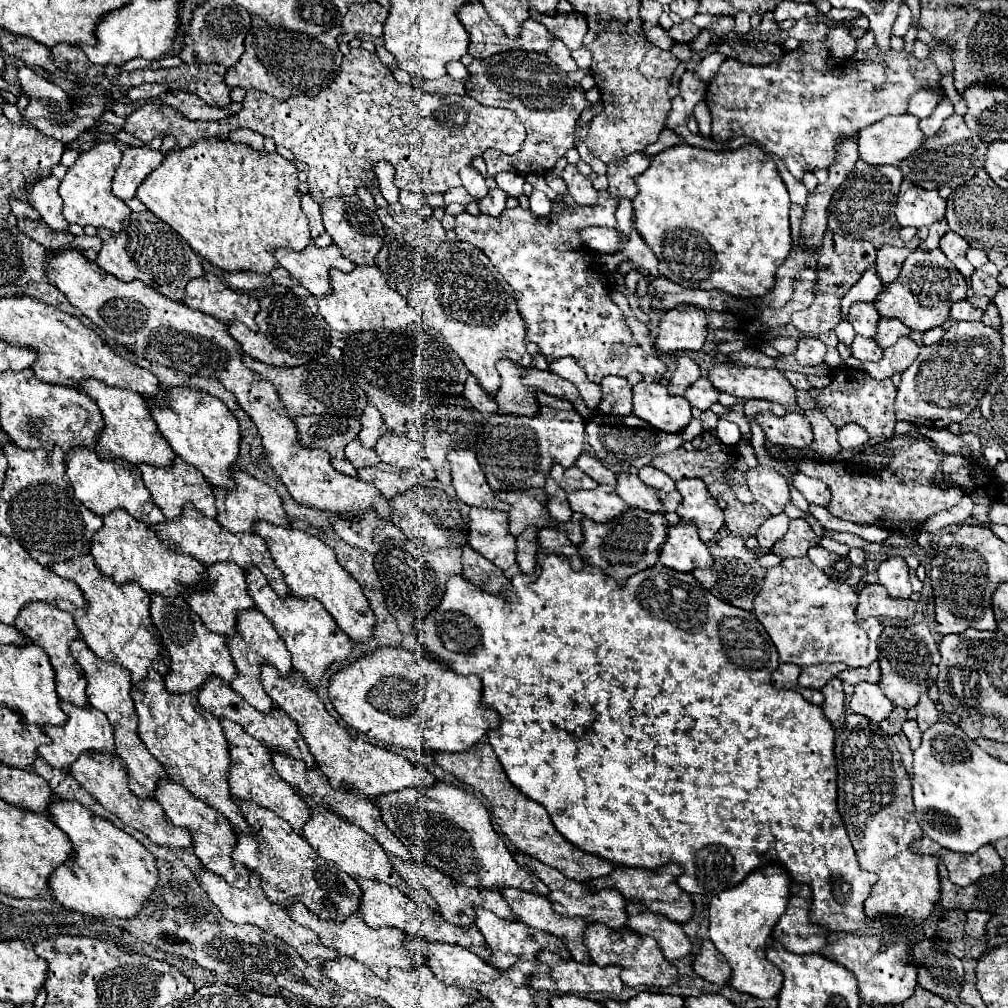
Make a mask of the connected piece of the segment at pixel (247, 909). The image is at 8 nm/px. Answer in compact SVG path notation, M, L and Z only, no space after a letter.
M205 869L197 873L197 879L199 879L201 887L209 893L211 901L221 909L223 917L229 919L231 923L251 923L251 925L257 925L257 927L261 927L263 931L273 933L275 937L283 939L283 941L285 941L287 945L291 945L305 961L315 963L315 965L323 965L323 963L327 963L327 961L337 961L337 959L339 959L337 949L325 947L325 945L319 941L319 937L317 937L315 933L311 933L309 929L305 929L305 927L301 927L301 925L297 925L297 923L287 915L285 909L281 909L281 907L277 907L277 905L273 905L273 903L269 901L269 897L265 895L265 891L263 891L263 887L261 887L261 881L259 881L259 875L257 875L257 873L251 873L251 879L249 879L247 889L235 889L235 887L231 887L223 877L213 875L213 873L205 871Z

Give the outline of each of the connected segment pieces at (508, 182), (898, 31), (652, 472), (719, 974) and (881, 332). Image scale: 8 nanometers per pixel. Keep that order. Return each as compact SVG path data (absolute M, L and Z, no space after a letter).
M501 171L495 175L497 185L509 195L509 197L519 197L523 193L523 183L525 177L517 175L517 173L509 173L509 171Z
M903 3L901 9L899 9L899 17L897 17L897 21L895 21L895 25L892 27L892 35L903 37L903 35L909 31L909 27L911 27L911 11L909 11L909 7Z
M645 465L639 469L639 479L653 487L653 489L661 489L661 491L675 491L675 481L671 477L667 477L663 471L651 467L651 465Z
M711 939L703 941L701 953L693 961L693 969L697 975L701 975L703 979L707 979L715 985L723 985L731 979L731 967L729 967L727 959L715 949Z
M881 317L877 323L877 333L875 333L875 341L879 343L879 347L889 347L893 345L899 337L909 335L911 329L907 325L903 325L899 319L885 319Z

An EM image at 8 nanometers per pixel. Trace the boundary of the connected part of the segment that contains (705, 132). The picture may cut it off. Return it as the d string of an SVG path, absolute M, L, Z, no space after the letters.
M699 101L695 105L695 111L693 111L697 123L699 123L699 133L703 137L711 137L711 113L709 113L709 107L705 101Z

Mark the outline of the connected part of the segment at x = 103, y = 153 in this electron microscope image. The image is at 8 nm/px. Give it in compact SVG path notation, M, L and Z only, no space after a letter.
M105 141L105 143L97 143L89 151L83 151L75 161L75 165L67 169L59 185L59 195L65 203L63 215L69 223L77 223L81 227L85 225L105 227L115 233L121 229L121 221L131 213L131 209L121 199L117 199L111 191L111 183L119 163L121 163L121 147L113 141Z

